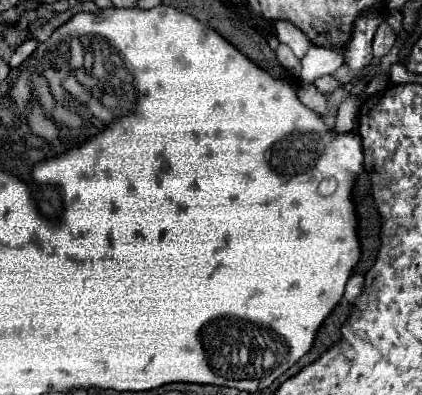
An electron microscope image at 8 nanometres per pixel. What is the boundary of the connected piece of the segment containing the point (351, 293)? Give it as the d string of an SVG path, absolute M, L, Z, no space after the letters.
M354 273L346 284L344 298L353 303L360 293L362 293L362 287L364 287L363 275Z

